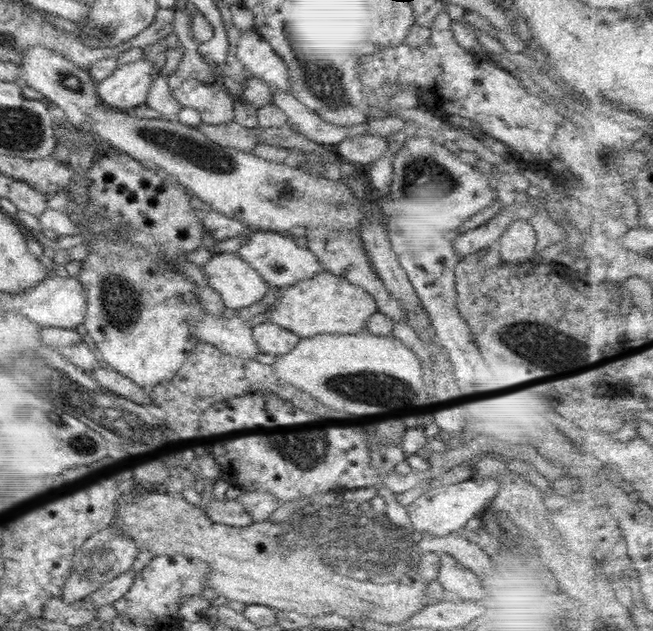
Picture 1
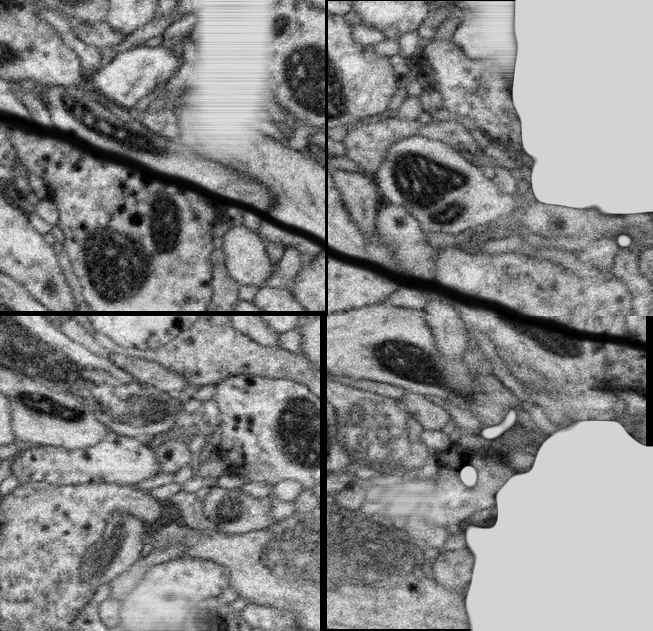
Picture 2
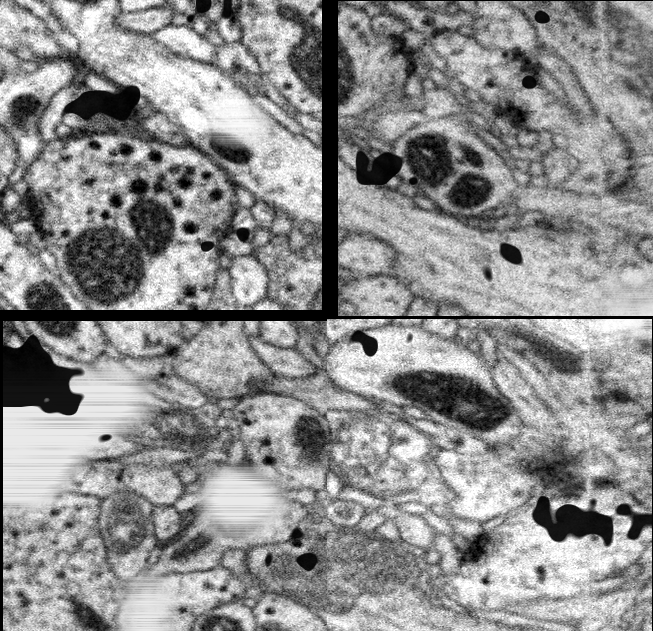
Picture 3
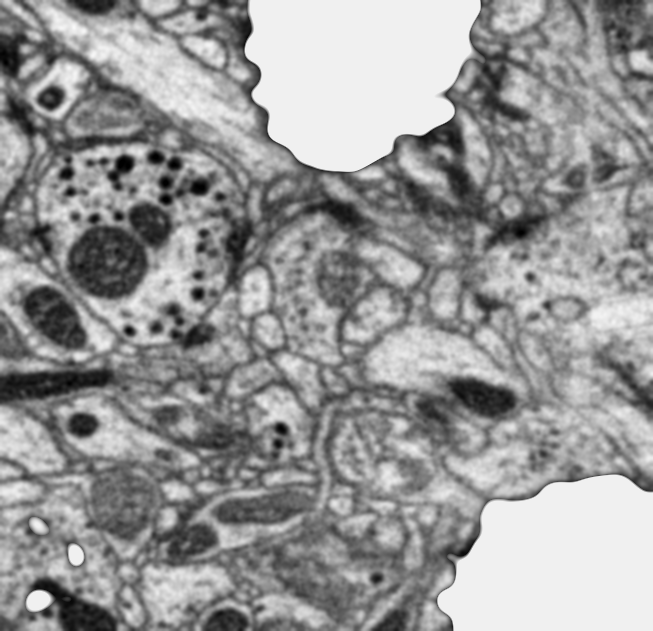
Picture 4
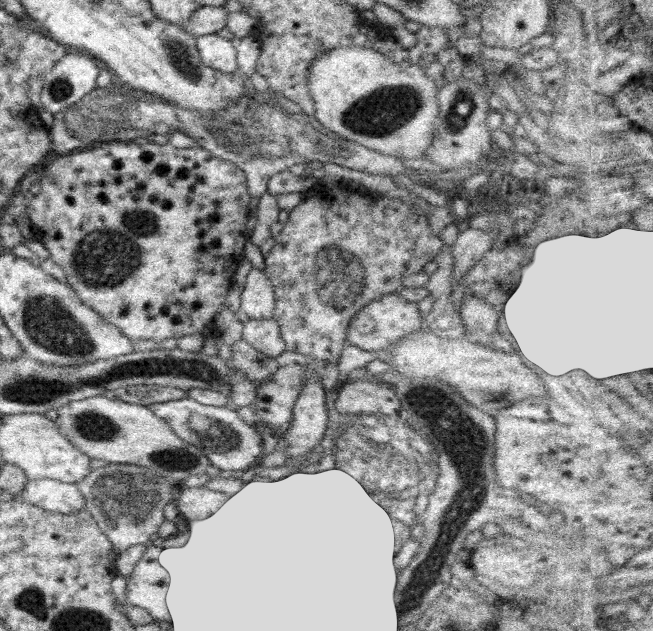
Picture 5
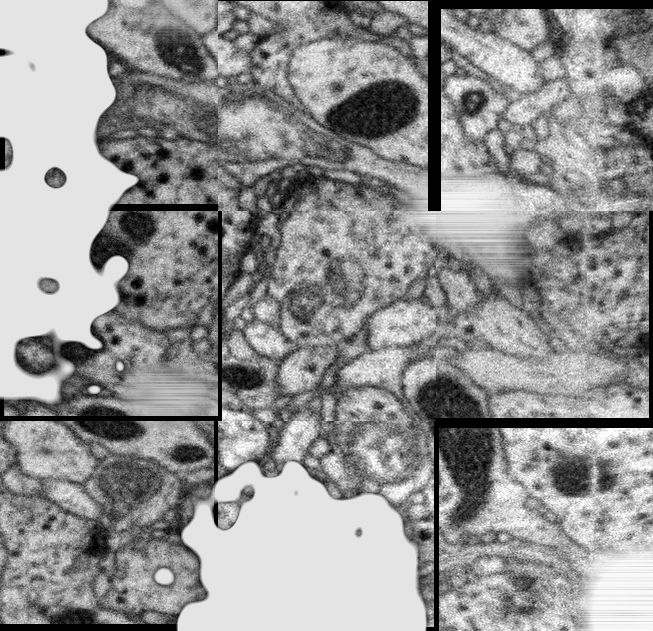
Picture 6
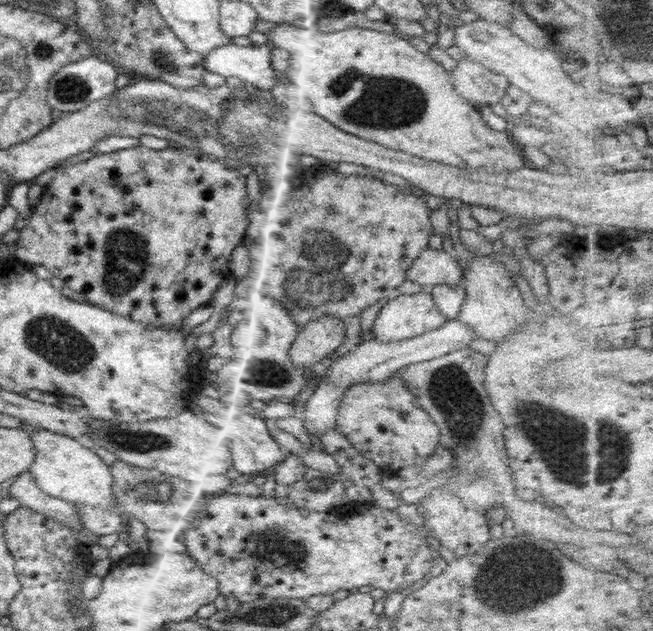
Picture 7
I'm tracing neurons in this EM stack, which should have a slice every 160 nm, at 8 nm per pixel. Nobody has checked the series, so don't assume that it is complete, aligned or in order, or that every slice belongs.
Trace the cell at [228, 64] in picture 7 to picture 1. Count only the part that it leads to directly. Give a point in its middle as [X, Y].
[128, 88]

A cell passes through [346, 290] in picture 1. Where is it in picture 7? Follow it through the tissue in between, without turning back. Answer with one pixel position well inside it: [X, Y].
[408, 317]

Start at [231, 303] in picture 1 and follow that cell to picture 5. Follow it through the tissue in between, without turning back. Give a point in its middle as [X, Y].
[258, 298]

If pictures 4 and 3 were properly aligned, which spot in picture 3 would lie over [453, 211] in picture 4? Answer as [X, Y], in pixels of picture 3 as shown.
[464, 212]

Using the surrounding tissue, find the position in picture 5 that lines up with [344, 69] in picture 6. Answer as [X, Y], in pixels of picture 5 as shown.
[352, 69]

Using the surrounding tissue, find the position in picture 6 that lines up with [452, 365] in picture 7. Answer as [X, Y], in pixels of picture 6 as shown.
[447, 366]

